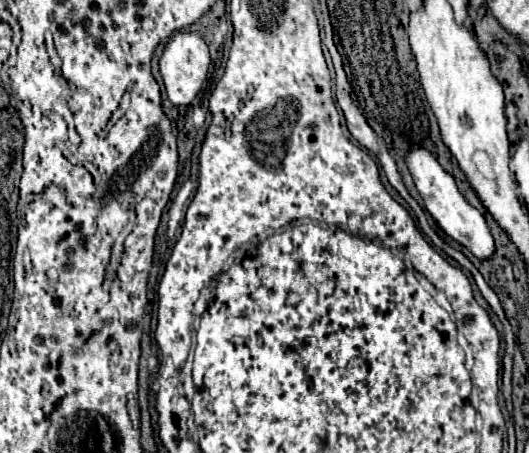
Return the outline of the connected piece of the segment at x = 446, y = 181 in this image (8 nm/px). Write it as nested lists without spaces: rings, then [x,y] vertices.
[[[420,146],[420,148],[410,148],[404,158],[406,158],[406,166],[414,178],[416,190],[420,192],[428,212],[438,222],[438,226],[452,240],[466,246],[476,258],[480,258],[480,260],[490,258],[494,254],[494,240],[492,240],[492,234],[490,234],[488,224],[484,220],[484,214],[480,214],[472,204],[468,204],[468,200],[460,194],[454,178],[436,162],[434,154],[428,148]]]

